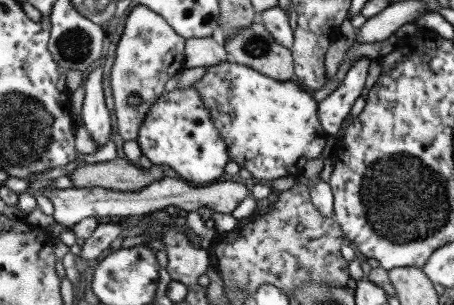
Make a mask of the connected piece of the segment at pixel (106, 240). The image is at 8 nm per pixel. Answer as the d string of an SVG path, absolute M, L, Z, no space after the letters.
M119 218L101 221L80 247L80 260L94 260L104 249L119 241Z

